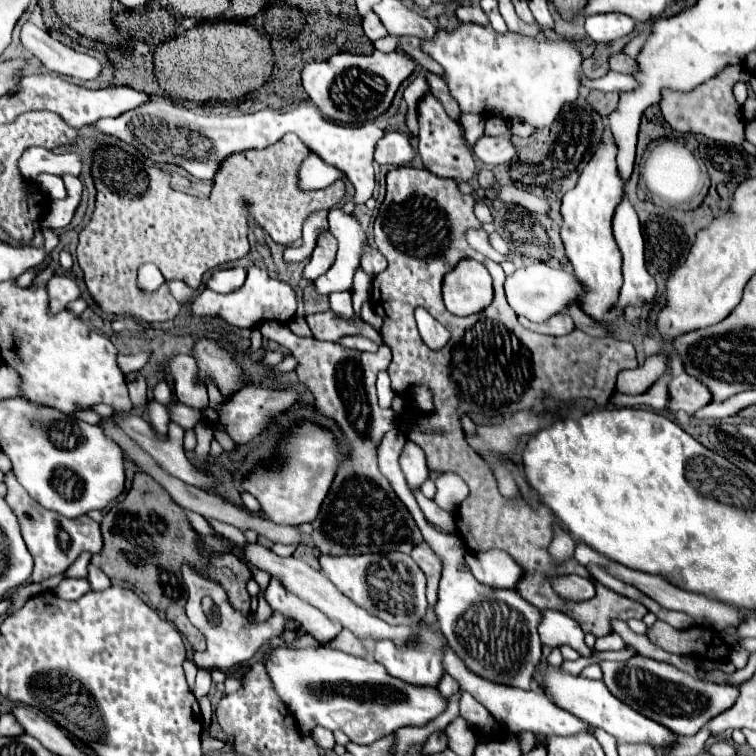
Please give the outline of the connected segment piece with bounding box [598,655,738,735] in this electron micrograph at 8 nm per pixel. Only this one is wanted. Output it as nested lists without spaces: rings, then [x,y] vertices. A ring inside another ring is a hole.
[[[634,655],[626,663],[600,661],[598,665],[604,673],[608,691],[616,695],[616,699],[628,703],[628,707],[648,715],[648,719],[668,727],[676,735],[696,735],[710,719],[730,709],[738,697],[738,689],[734,685],[696,681],[688,673],[682,673],[668,663],[660,663],[644,655]]]

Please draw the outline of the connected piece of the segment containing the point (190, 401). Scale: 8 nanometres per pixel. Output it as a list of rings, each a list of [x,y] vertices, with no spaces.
[[[178,355],[166,365],[166,373],[174,375],[176,395],[180,403],[202,411],[208,405],[206,387],[196,383],[196,361],[192,355]]]

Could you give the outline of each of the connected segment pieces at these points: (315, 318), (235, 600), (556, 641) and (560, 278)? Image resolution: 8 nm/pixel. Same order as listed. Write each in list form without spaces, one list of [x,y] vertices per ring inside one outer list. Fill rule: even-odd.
[[[332,311],[306,315],[308,327],[312,329],[312,335],[320,341],[338,341],[344,335],[366,335],[368,339],[376,341],[378,331],[372,329],[368,323],[364,323],[360,317],[356,319],[342,319]]]
[[[216,555],[210,567],[212,579],[220,579],[220,585],[226,589],[230,603],[234,609],[248,613],[250,611],[250,595],[246,591],[246,583],[252,579],[248,567],[238,561],[234,555]]]
[[[544,611],[544,619],[538,627],[538,633],[540,633],[542,645],[548,645],[548,647],[570,645],[584,659],[590,659],[594,655],[594,651],[588,649],[584,643],[584,631],[580,629],[580,625],[560,611]]]
[[[534,263],[516,269],[514,275],[506,279],[504,289],[506,289],[506,299],[510,307],[516,311],[516,315],[524,315],[534,323],[544,323],[552,315],[564,311],[570,303],[578,303],[580,295],[584,293],[584,287],[572,273],[566,273],[562,269],[560,271],[552,269],[546,263]]]

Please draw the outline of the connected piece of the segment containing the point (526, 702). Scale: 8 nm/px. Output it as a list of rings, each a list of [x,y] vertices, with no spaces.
[[[446,645],[444,647],[444,657],[442,657],[442,667],[448,675],[452,675],[462,691],[468,691],[474,695],[476,701],[480,701],[496,719],[498,723],[510,733],[518,735],[522,731],[530,731],[536,737],[552,737],[552,735],[580,735],[580,733],[590,733],[590,725],[576,719],[572,713],[556,707],[542,691],[534,689],[518,689],[518,687],[508,687],[502,683],[492,683],[488,679],[480,679],[478,675],[472,675],[468,667],[458,659],[458,655]]]

